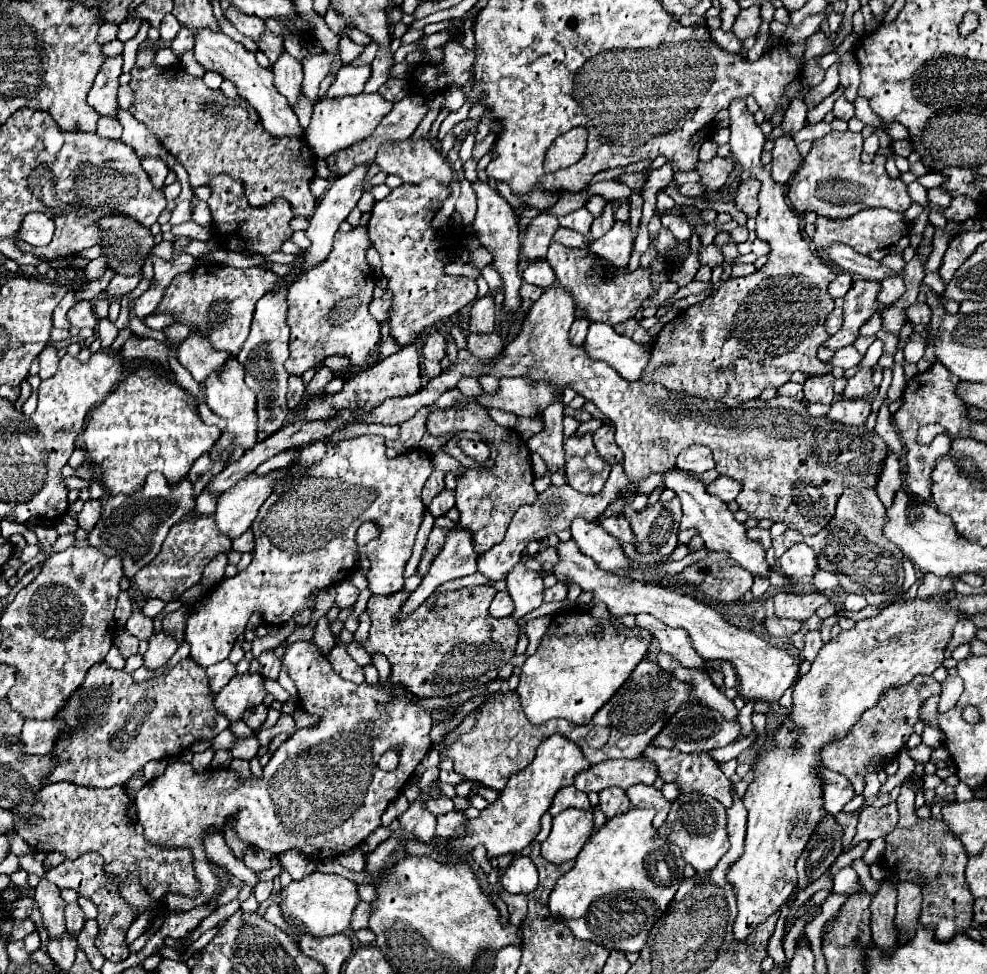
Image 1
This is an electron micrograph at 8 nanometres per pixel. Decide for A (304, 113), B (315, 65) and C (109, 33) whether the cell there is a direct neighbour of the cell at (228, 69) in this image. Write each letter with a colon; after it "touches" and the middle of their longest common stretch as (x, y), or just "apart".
A: touches (297, 117)
B: apart
C: apart

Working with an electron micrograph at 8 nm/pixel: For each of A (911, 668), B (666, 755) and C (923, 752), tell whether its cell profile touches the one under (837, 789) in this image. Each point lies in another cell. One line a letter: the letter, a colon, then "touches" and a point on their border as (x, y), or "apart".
A: touches (822, 790)
B: apart
C: apart

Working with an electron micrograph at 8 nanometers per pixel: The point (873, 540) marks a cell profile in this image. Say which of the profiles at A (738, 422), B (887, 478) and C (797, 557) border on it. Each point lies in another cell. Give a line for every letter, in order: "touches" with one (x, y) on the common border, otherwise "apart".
A: touches (836, 505)
B: touches (879, 498)
C: touches (815, 554)

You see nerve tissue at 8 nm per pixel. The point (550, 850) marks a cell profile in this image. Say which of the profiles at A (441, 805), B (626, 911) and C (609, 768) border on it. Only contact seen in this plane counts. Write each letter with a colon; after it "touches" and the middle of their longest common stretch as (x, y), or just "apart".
A: apart
B: touches (581, 846)
C: apart

